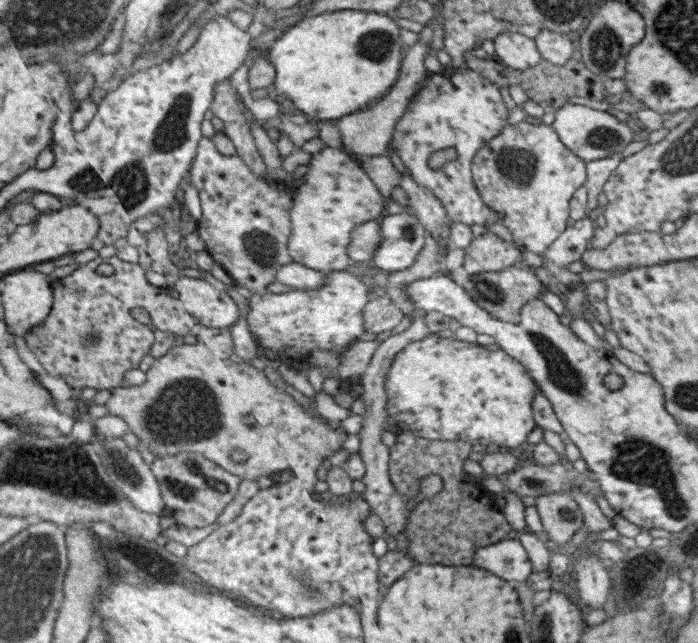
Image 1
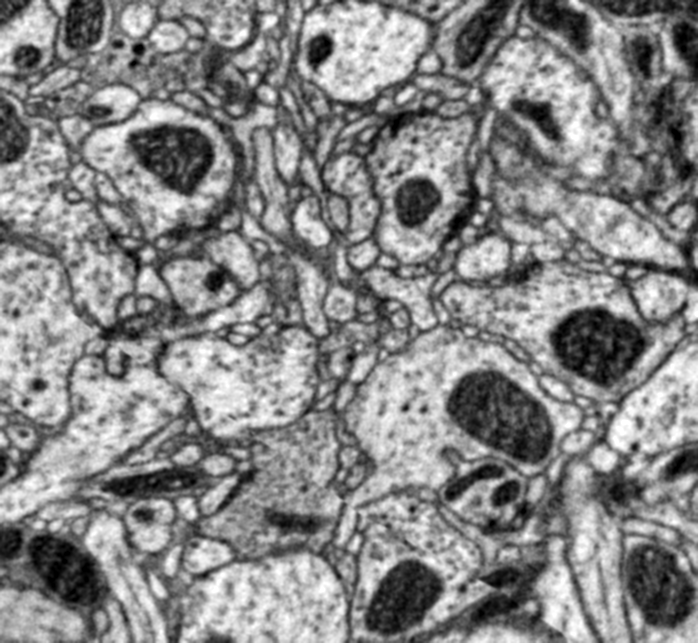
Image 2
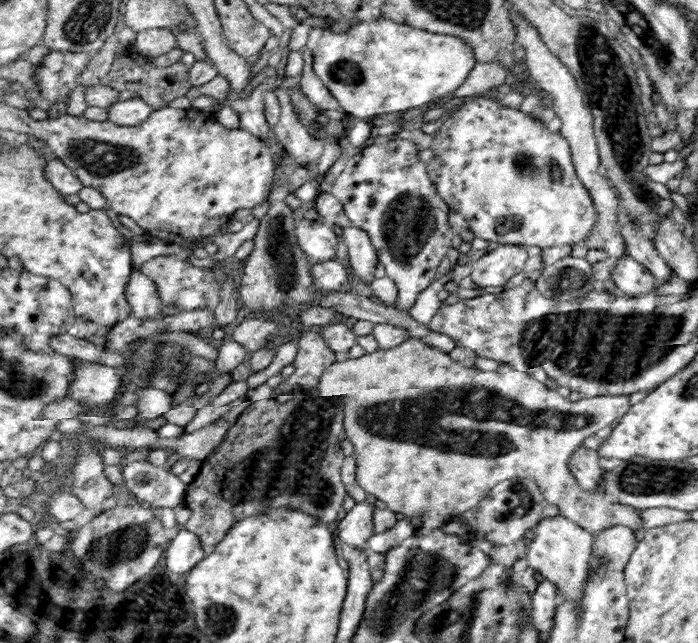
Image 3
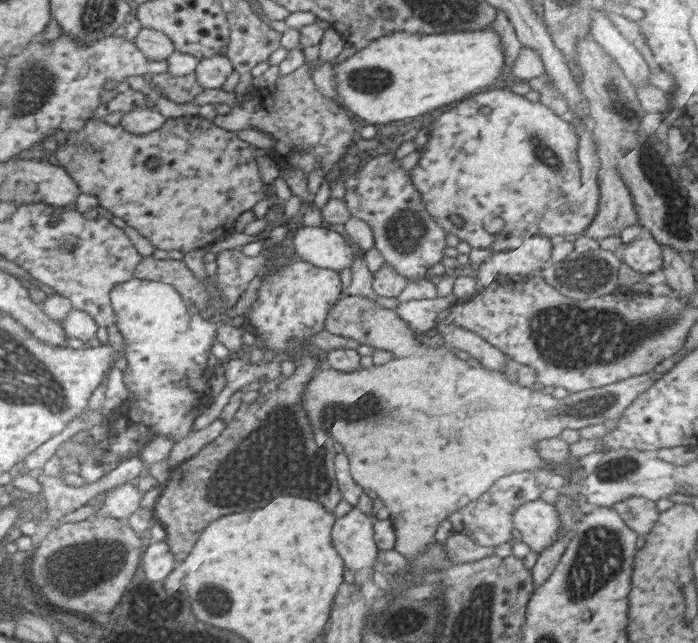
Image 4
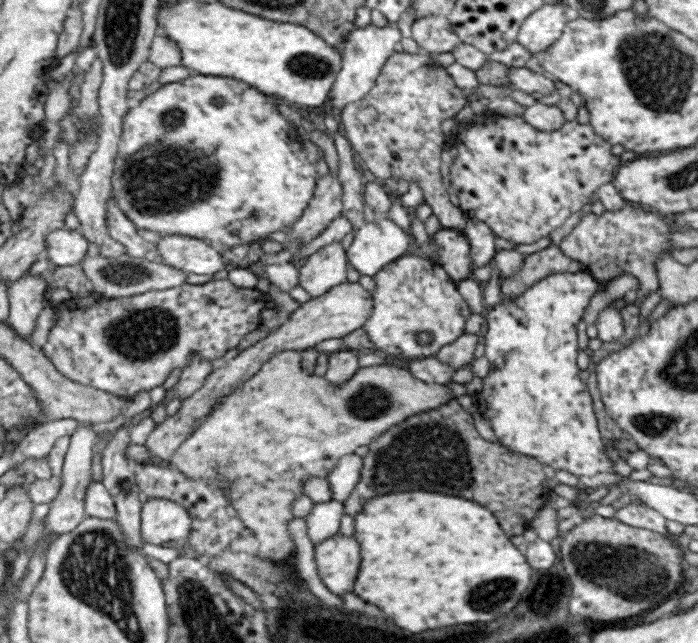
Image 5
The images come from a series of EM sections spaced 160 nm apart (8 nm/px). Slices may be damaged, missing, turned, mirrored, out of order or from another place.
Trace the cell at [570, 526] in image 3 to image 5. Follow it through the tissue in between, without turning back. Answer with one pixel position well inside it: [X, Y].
[160, 521]

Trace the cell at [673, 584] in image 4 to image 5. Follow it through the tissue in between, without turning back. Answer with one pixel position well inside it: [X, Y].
[10, 519]

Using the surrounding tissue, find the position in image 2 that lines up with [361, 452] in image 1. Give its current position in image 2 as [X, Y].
[350, 432]

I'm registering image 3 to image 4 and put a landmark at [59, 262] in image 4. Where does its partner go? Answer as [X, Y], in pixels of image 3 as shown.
[53, 256]

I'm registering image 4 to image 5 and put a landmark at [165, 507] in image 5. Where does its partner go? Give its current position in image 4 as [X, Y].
[520, 501]

